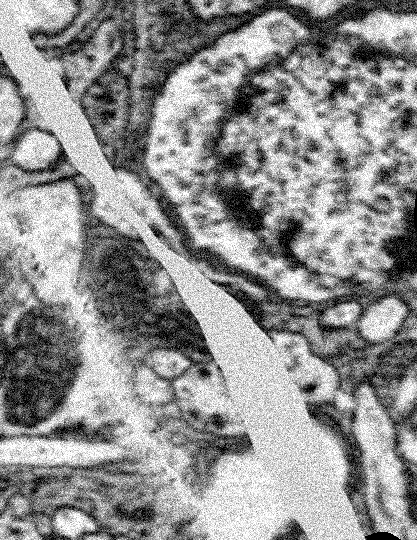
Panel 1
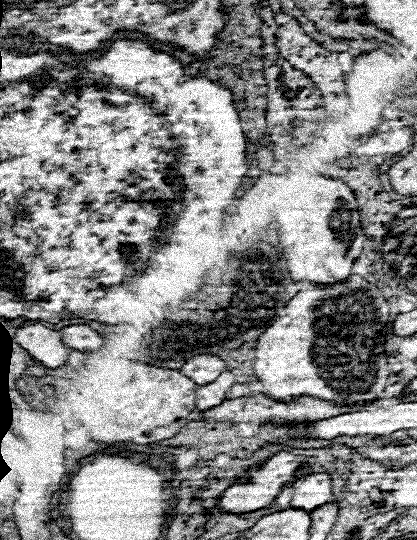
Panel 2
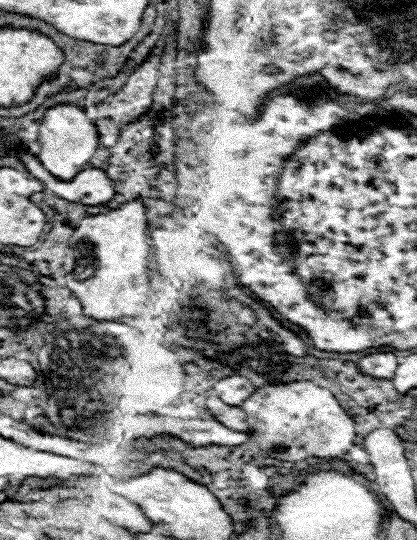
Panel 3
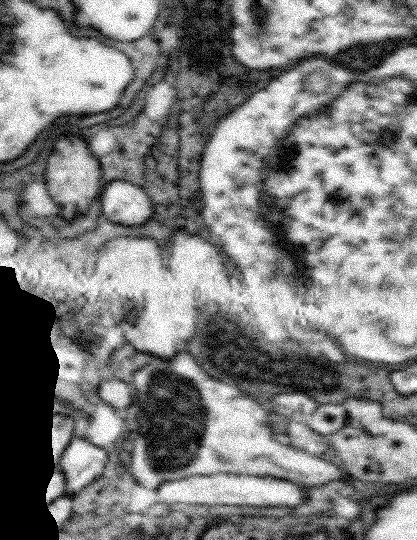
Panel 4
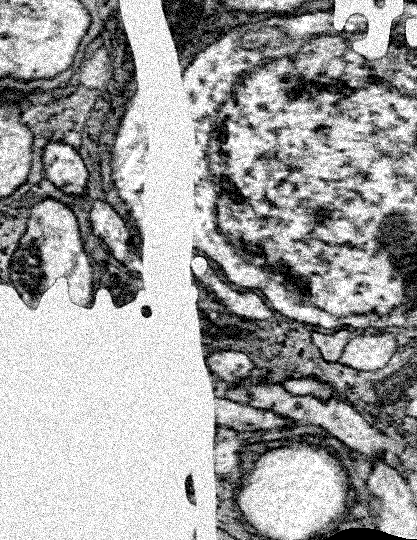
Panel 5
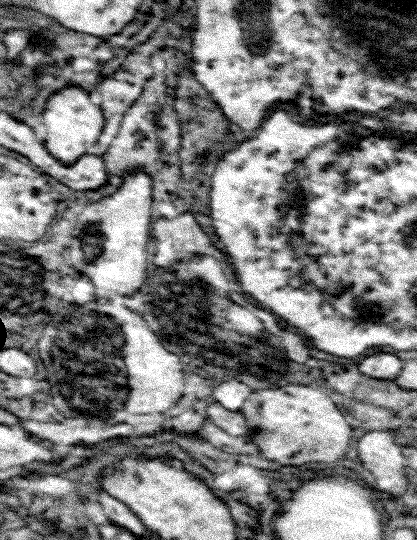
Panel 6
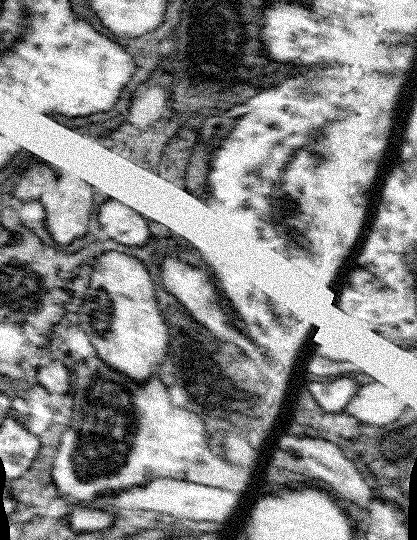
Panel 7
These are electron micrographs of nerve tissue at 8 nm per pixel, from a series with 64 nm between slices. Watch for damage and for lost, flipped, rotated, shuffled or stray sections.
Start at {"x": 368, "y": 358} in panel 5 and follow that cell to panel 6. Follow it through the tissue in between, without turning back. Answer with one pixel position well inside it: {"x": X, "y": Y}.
{"x": 416, "y": 373}

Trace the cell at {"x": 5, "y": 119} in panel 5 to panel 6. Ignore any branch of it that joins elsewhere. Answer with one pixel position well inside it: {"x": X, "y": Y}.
{"x": 73, "y": 124}

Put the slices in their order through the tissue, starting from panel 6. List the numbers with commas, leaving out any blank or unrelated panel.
6, 3, 2, 1, 4, 7, 5

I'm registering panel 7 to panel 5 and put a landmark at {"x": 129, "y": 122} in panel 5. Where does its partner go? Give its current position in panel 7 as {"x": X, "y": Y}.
{"x": 221, "y": 157}

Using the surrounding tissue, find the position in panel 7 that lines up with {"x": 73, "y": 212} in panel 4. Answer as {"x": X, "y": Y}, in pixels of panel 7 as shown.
{"x": 69, "y": 219}

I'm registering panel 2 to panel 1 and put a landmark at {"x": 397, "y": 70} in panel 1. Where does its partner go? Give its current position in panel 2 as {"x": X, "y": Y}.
{"x": 1, "y": 97}

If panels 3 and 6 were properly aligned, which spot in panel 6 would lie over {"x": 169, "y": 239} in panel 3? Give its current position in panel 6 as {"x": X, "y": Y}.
{"x": 168, "y": 230}

